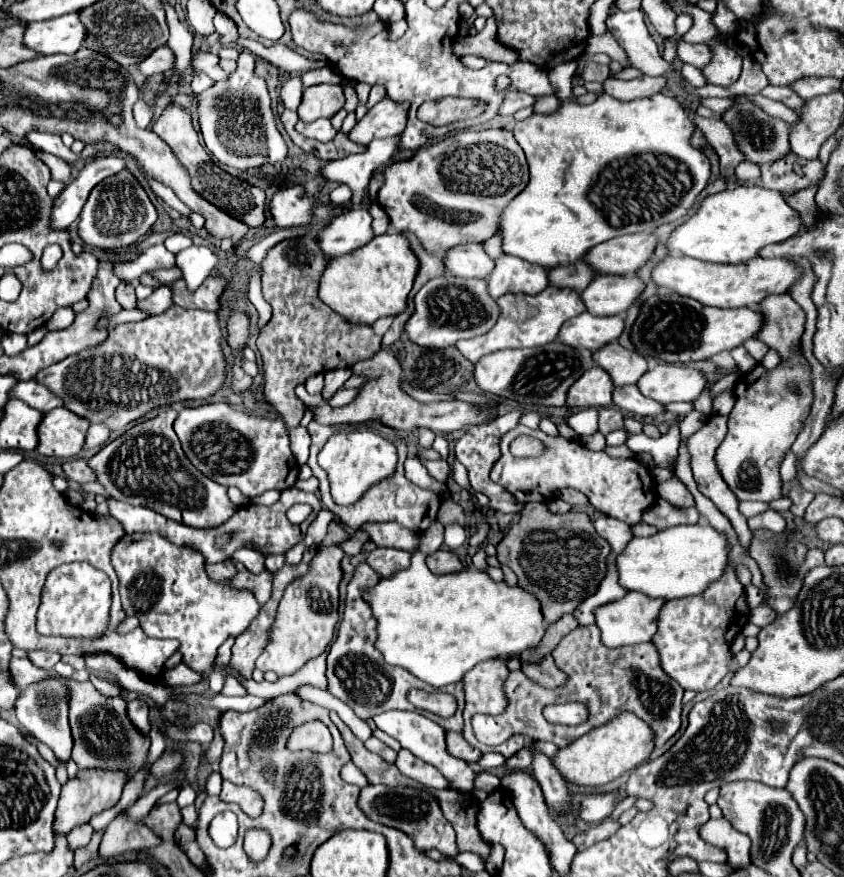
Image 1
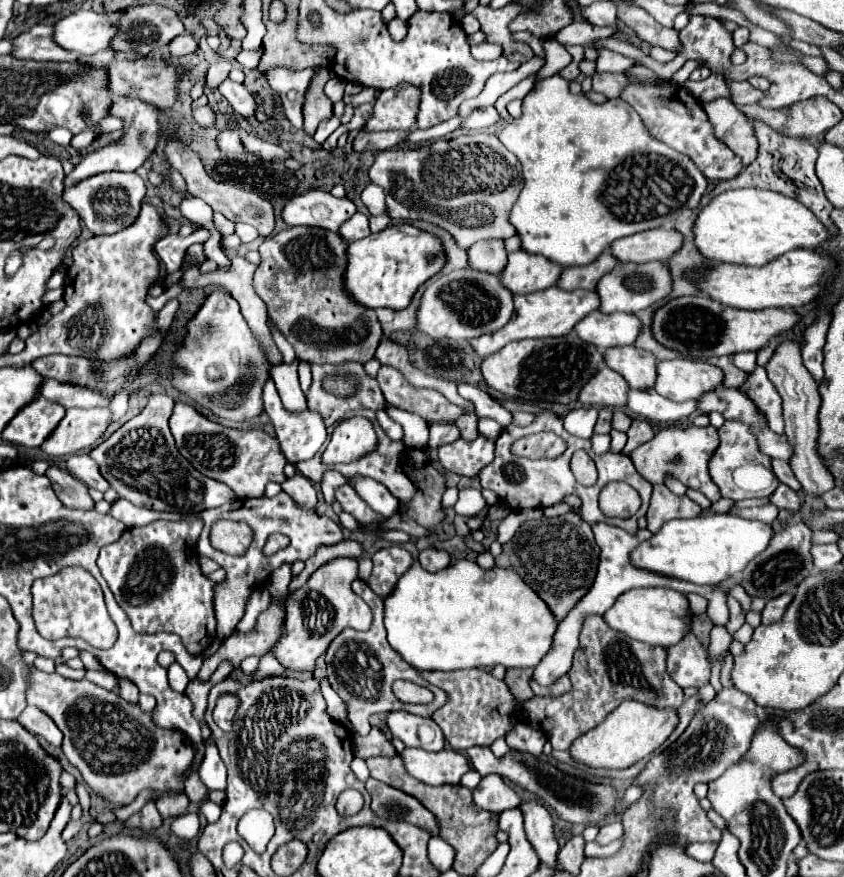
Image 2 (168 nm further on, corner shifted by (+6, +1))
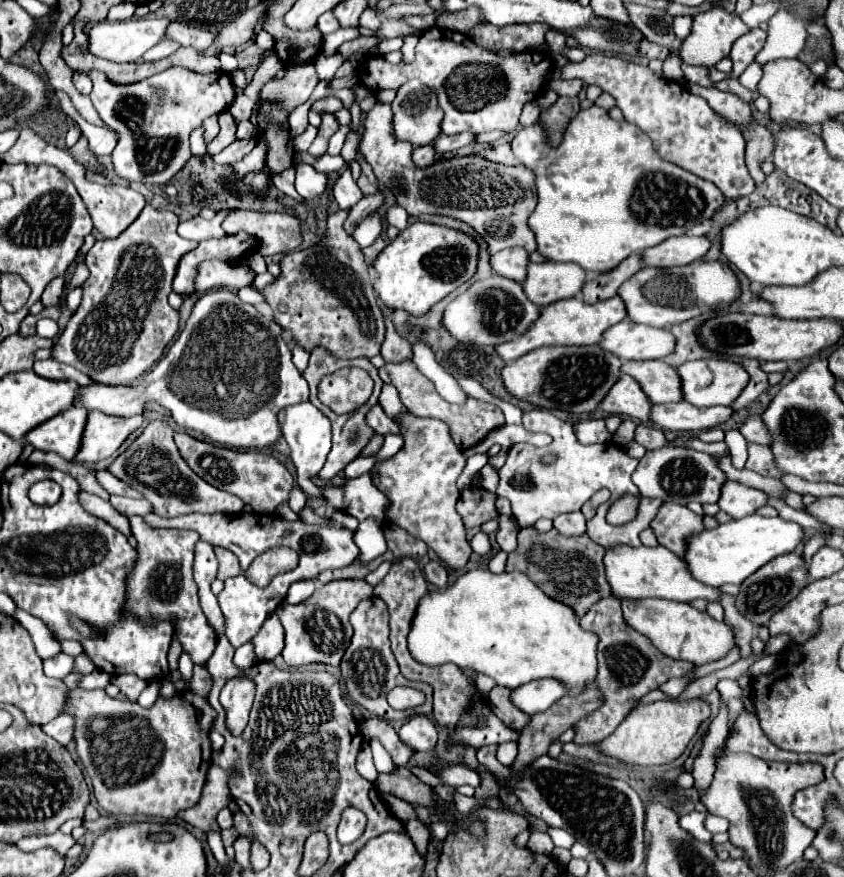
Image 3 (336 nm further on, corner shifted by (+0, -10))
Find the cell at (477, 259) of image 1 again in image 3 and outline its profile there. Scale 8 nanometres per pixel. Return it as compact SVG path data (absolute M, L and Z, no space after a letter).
M511 247L491 255L489 263L497 275L521 283L525 279L525 267L529 261L527 261L527 251L523 247Z

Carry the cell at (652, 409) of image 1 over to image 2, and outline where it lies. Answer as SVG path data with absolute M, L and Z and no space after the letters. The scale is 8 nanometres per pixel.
M629 390L627 408L651 422L675 422L691 416L697 410L697 400L689 402L669 402L655 390Z

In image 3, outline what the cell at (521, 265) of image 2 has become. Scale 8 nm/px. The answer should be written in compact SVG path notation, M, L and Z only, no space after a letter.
M529 263L527 277L521 283L529 301L543 307L559 299L577 297L585 283L585 271L575 263Z

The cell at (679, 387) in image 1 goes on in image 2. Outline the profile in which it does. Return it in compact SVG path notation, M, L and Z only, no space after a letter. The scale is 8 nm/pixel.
M675 358L657 364L657 382L653 388L673 402L687 402L701 398L705 392L711 392L721 384L721 368L703 360Z

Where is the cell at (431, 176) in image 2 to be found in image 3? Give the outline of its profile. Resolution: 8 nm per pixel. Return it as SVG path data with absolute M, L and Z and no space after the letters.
M377 103L367 113L363 123L365 131L361 139L361 153L373 167L377 181L395 195L397 205L401 205L409 215L447 215L467 223L485 239L489 255L517 245L529 253L537 249L533 233L527 227L527 219L537 205L537 197L533 197L533 173L527 167L499 165L471 153L443 159L433 167L419 169L411 159L413 145L393 137L391 117L391 107L383 103Z

